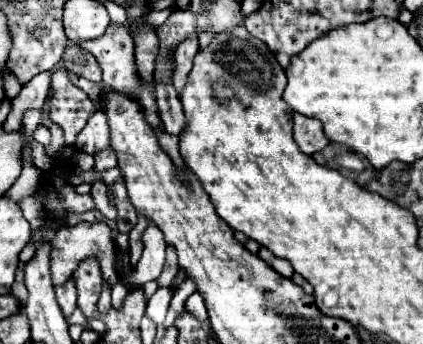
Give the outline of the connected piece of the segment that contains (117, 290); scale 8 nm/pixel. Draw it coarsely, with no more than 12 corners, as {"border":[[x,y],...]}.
{"border":[[119,280],[111,290],[112,307],[120,310],[129,289]]}

